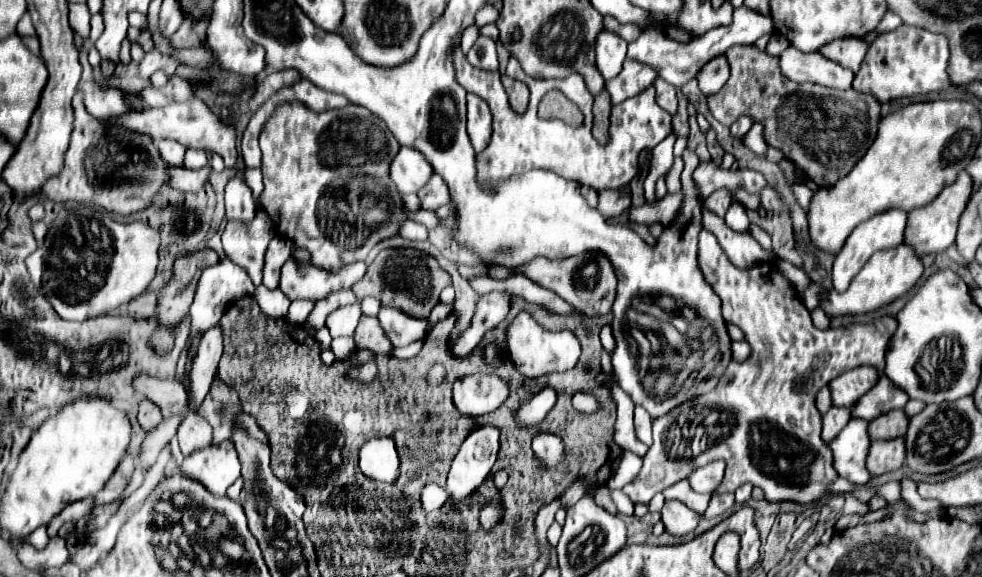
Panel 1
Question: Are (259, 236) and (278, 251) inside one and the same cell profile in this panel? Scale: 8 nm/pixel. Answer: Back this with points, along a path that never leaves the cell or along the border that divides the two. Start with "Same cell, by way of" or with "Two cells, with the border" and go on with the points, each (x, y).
Two cells, with the border (262, 283), (265, 254), (268, 250), (270, 241), (274, 238), (275, 234)

